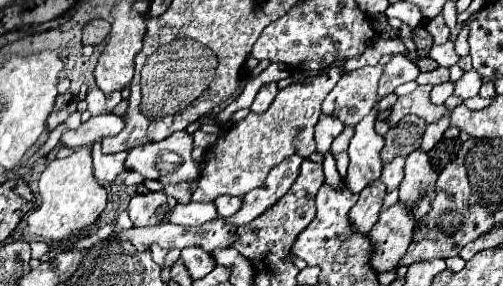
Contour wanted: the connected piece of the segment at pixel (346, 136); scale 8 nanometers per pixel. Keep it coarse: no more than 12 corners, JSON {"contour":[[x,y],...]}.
{"contour":[[344,127],[344,131],[334,139],[332,153],[346,151],[354,127]]}

